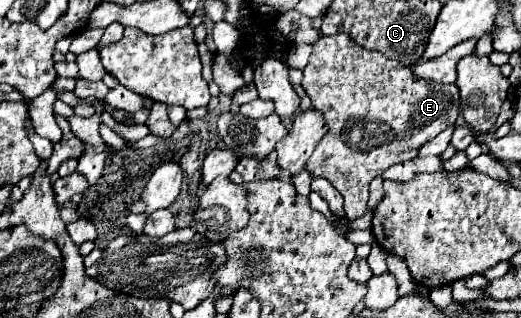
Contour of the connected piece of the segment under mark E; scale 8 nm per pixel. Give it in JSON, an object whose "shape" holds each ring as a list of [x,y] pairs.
{"shape":[[[348,34],[318,38],[310,56],[310,64],[304,68],[302,88],[328,122],[328,132],[318,142],[312,158],[306,164],[306,170],[330,180],[332,186],[344,196],[344,212],[348,220],[356,220],[368,210],[368,186],[376,176],[396,162],[416,158],[418,150],[442,130],[456,124],[460,114],[460,92],[454,84],[416,80],[410,64],[402,64],[386,58],[380,52],[366,50],[352,42]]]}

